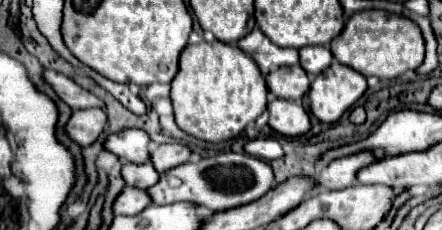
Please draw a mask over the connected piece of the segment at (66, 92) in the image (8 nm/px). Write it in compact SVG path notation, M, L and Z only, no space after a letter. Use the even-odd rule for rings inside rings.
M44 69L42 73L44 81L54 89L54 93L72 109L88 109L88 107L104 107L102 101L92 95L90 91L78 87L72 79L52 71L52 69Z

